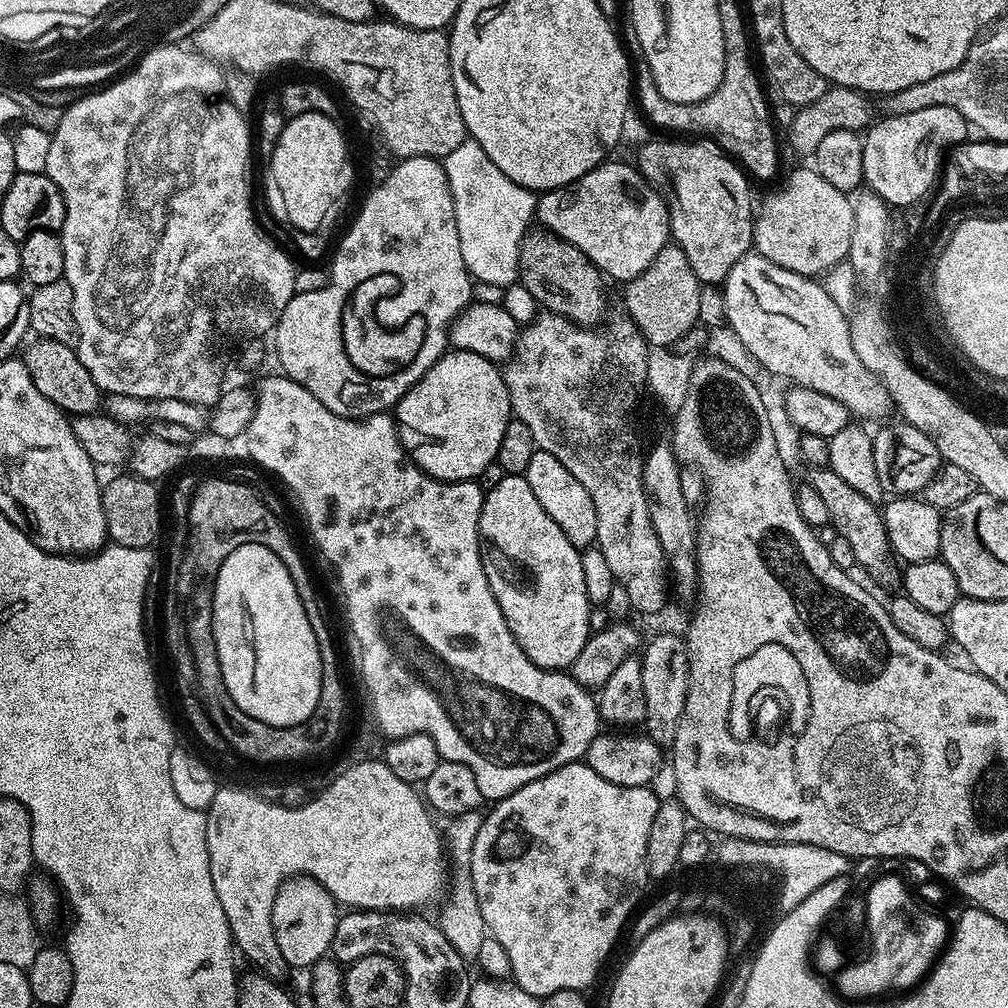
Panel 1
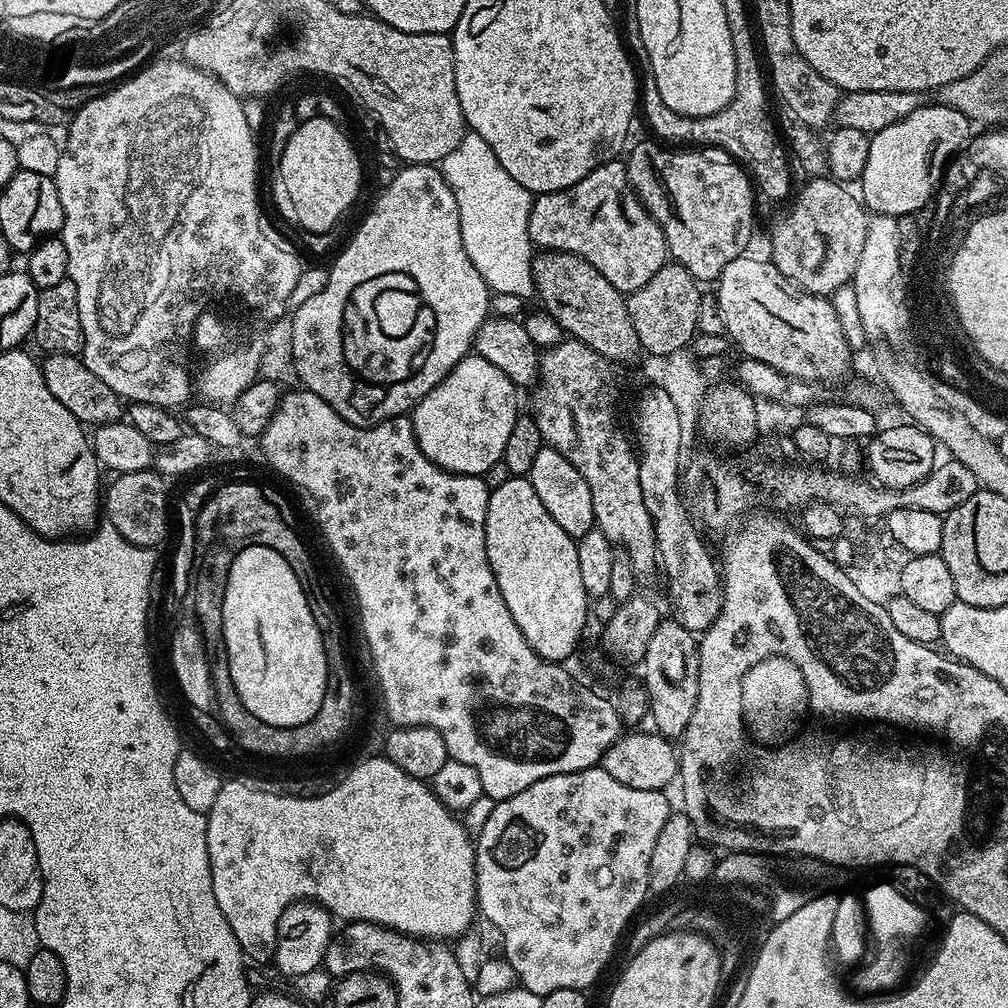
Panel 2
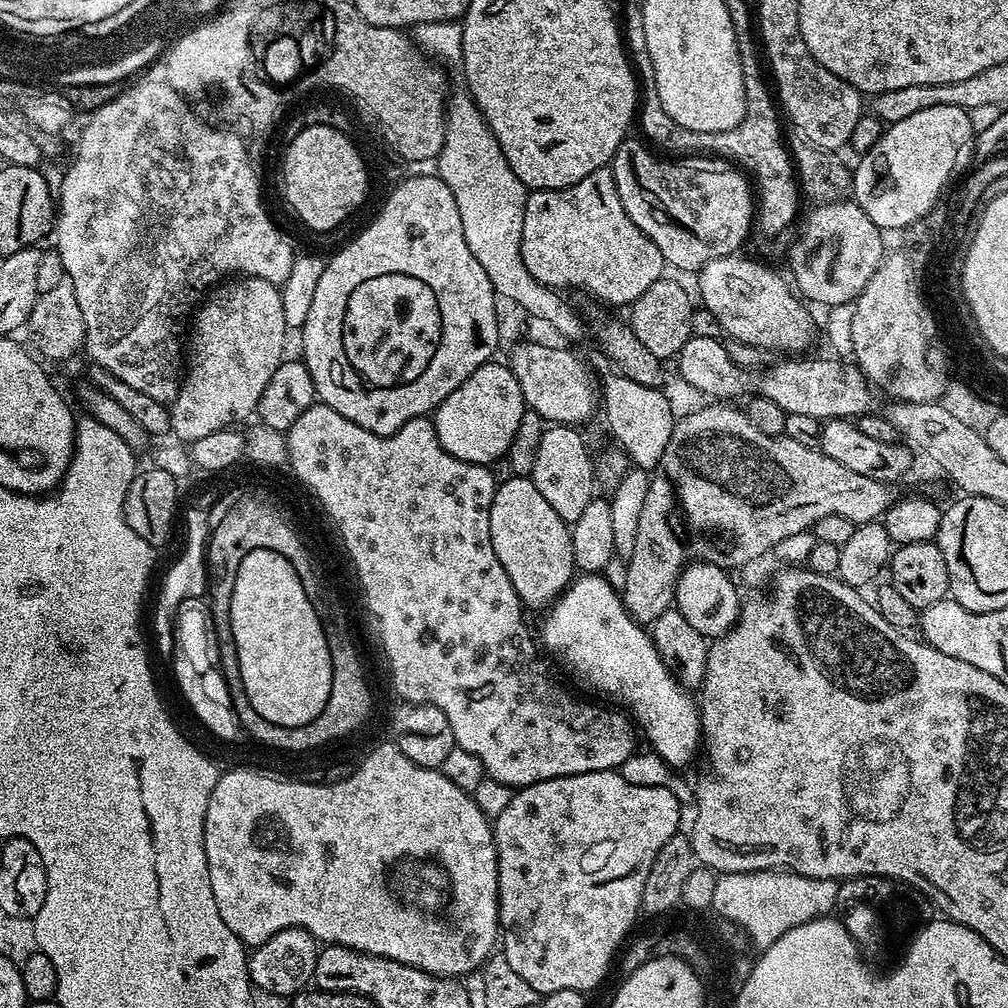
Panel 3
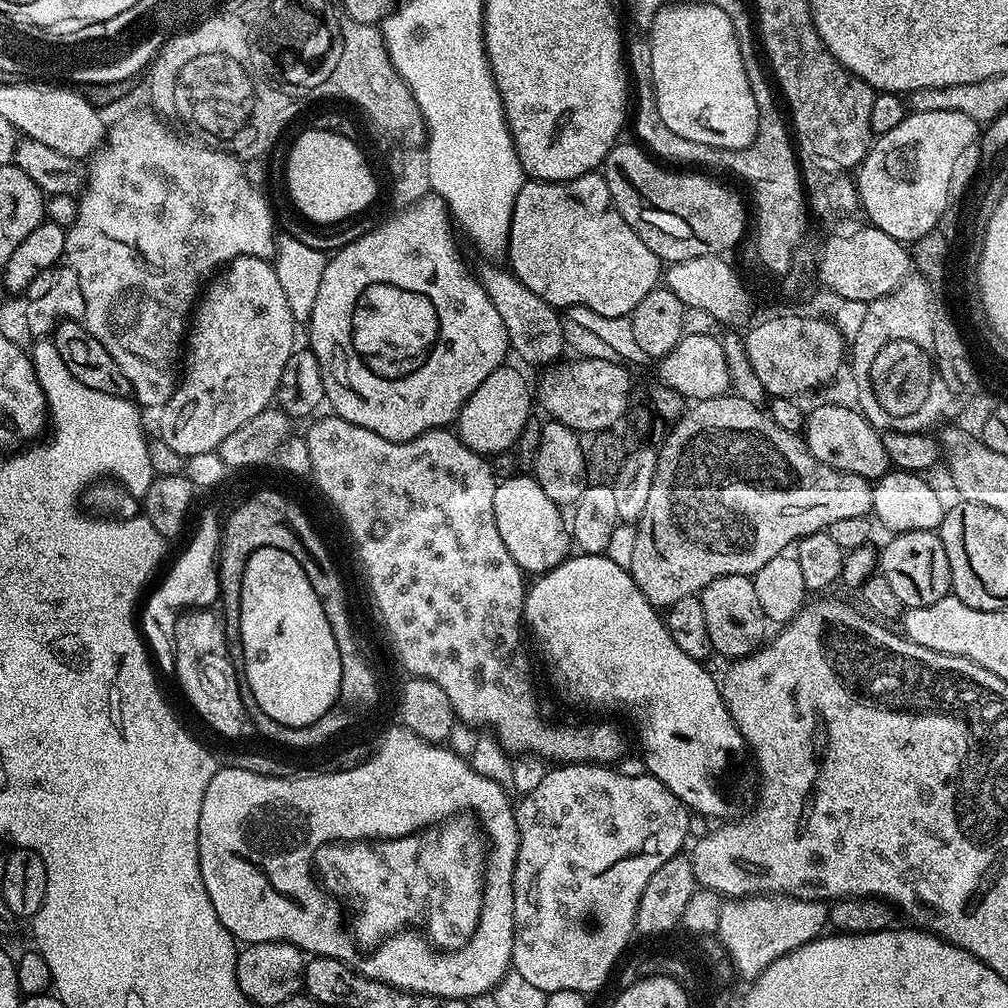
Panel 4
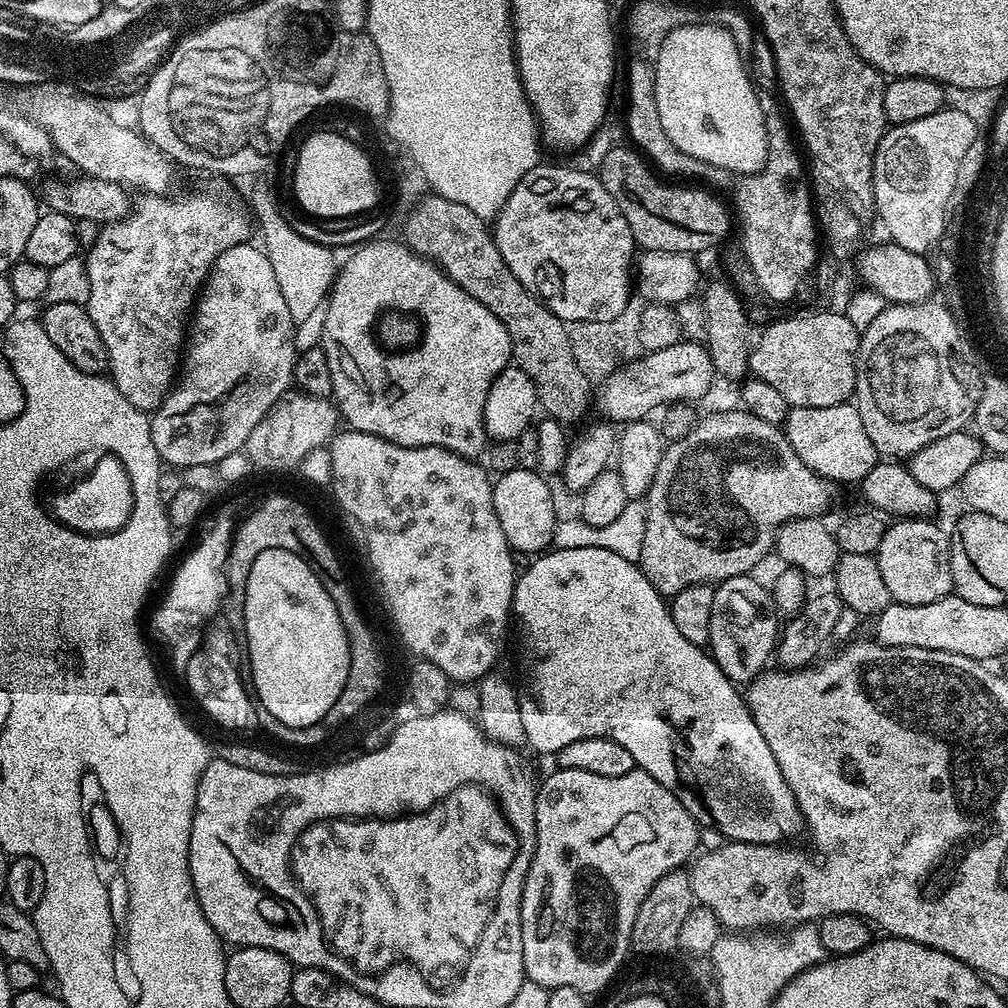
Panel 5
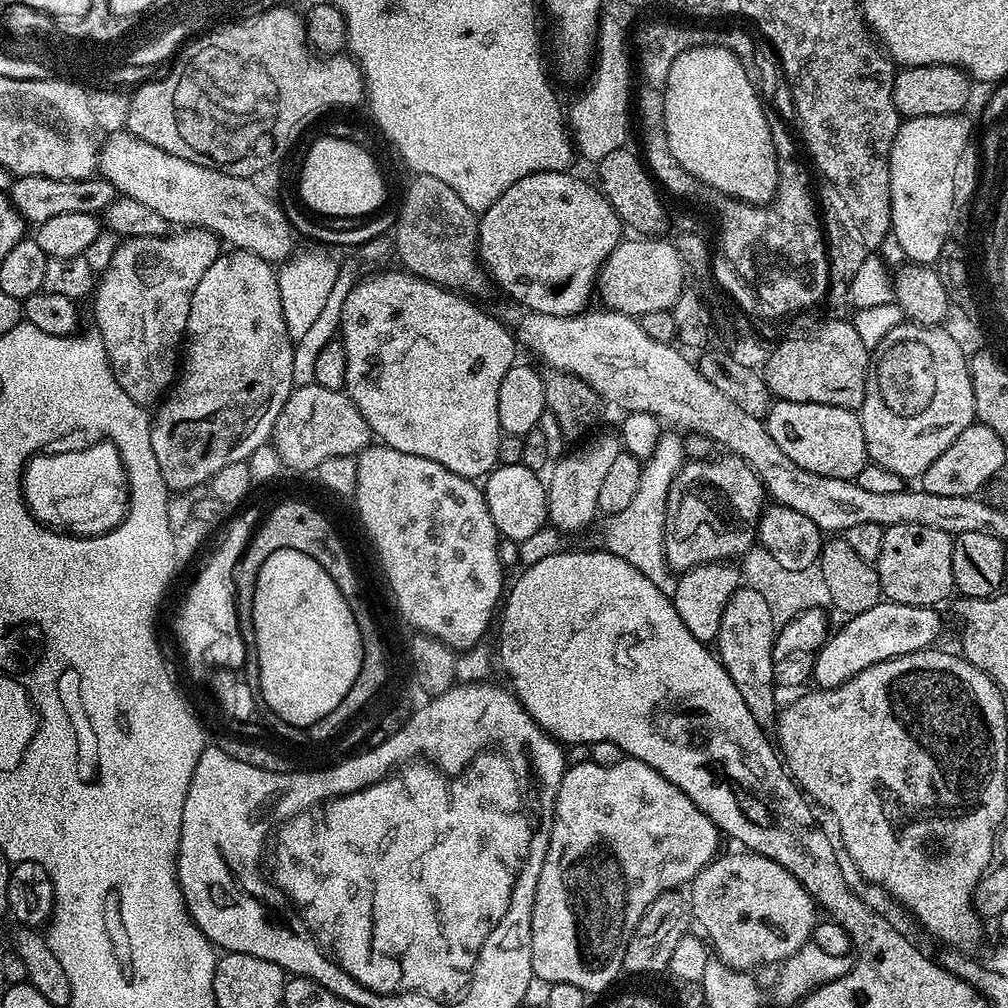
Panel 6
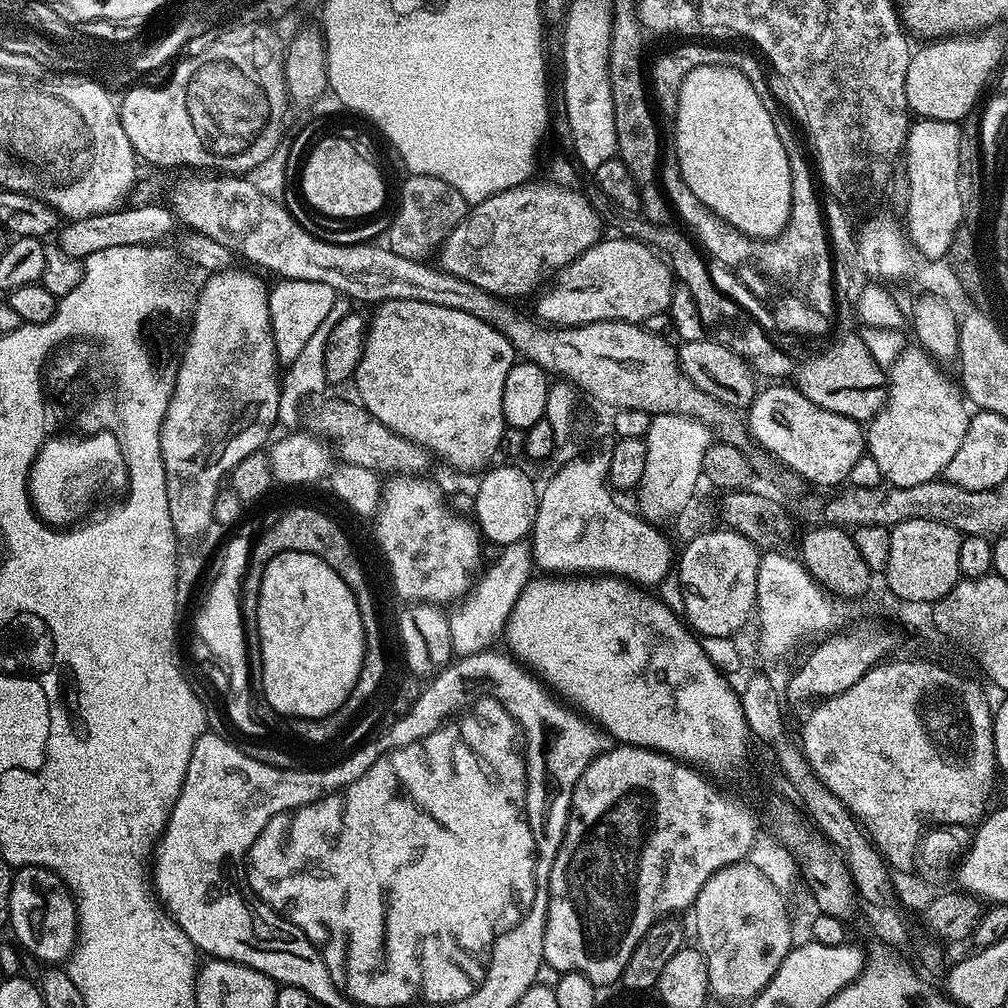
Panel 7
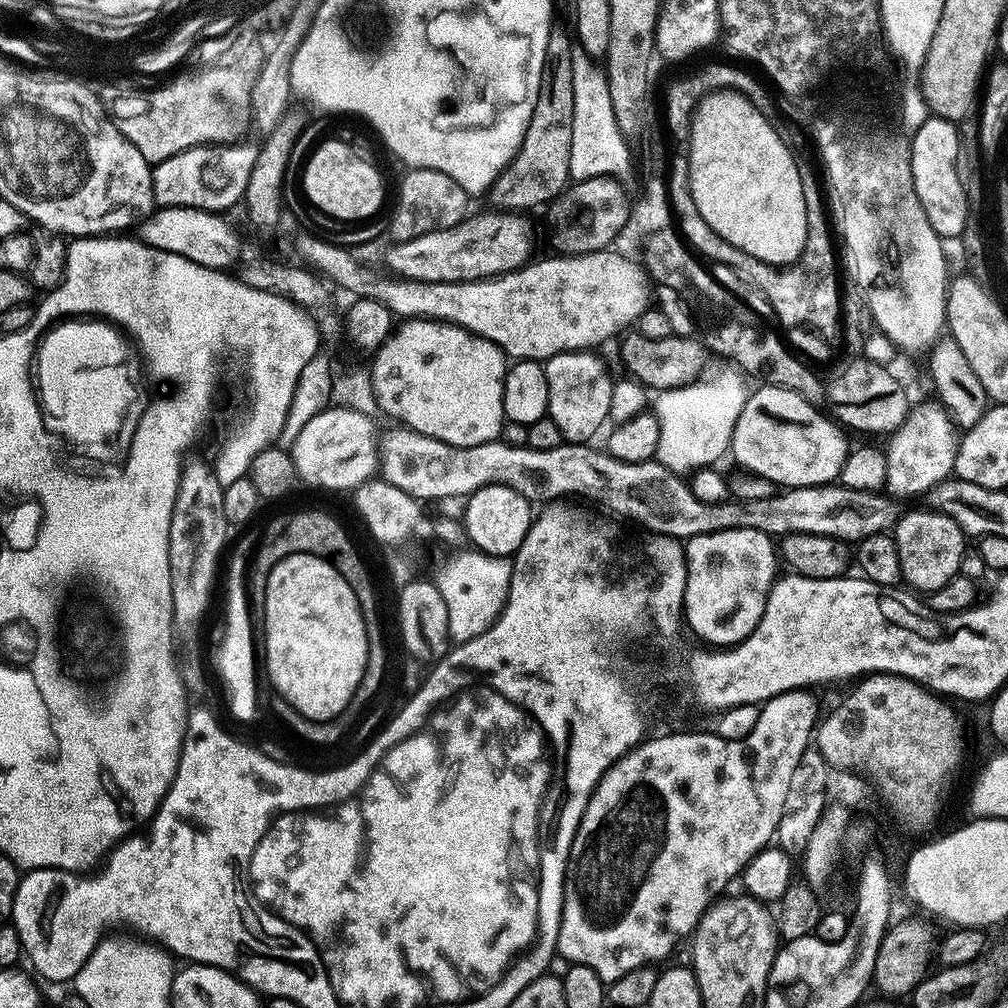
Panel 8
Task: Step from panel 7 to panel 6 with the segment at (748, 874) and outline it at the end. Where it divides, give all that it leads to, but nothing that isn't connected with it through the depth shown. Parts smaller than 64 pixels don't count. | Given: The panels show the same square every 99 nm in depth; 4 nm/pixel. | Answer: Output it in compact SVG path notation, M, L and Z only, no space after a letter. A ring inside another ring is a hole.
M735 851L729 856L717 855L716 859L708 863L692 880L690 899L693 921L698 928L700 924L699 931L706 937L715 958L721 960L728 968L748 972L762 967L763 964L779 965L810 940L812 927L818 922L817 901L813 893L811 896L800 885L803 884L801 877L790 874L790 870L778 866L778 862L759 856L757 852Z

